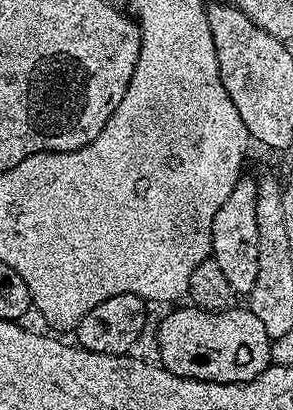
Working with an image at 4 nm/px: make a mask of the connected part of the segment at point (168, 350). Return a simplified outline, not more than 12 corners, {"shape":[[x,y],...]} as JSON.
{"shape":[[176,306],[158,362],[206,383],[248,383],[272,366],[250,309]]}

